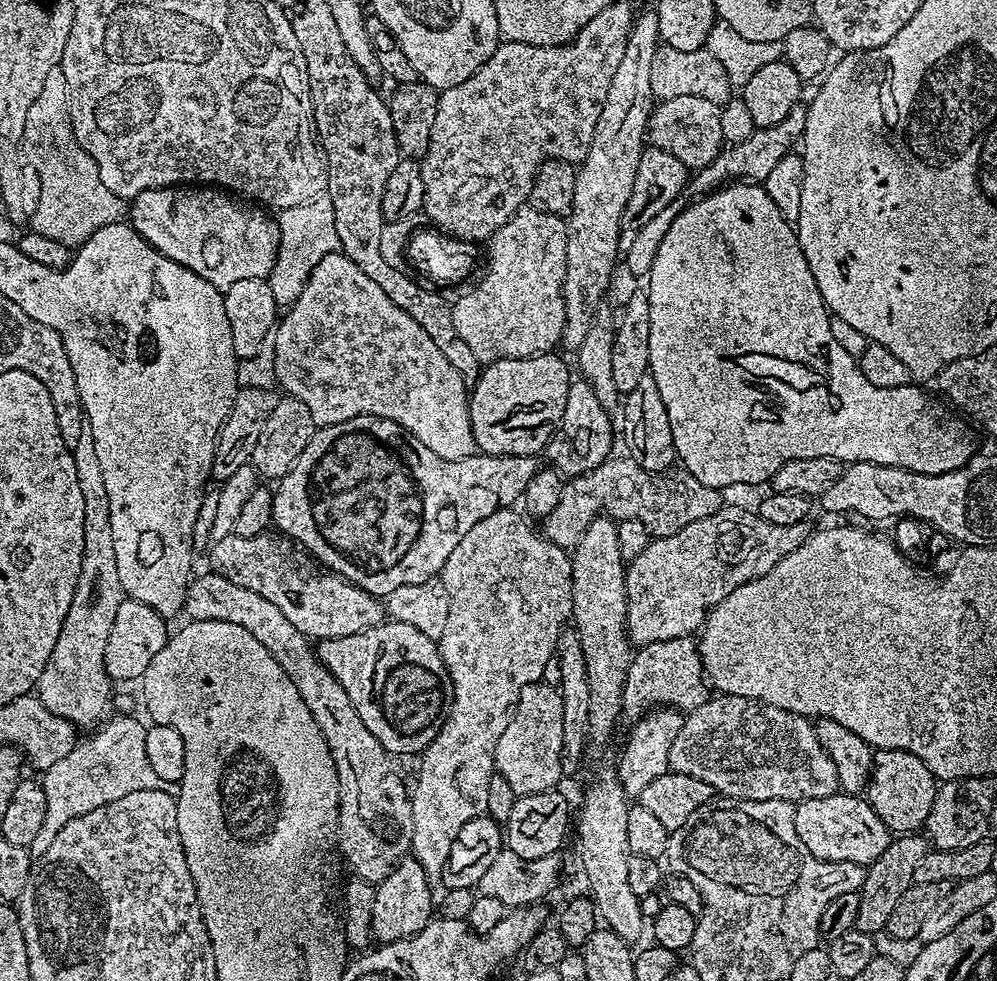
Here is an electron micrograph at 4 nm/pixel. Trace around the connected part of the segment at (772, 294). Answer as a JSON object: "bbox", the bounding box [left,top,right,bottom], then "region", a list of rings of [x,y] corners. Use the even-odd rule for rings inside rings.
{"bbox":[646,182,977,490],"region":[[[729,182],[717,192],[693,199],[691,203],[681,210],[678,218],[674,218],[670,230],[666,230],[666,238],[662,238],[662,246],[658,246],[658,254],[654,254],[654,266],[646,277],[646,291],[650,302],[648,370],[654,382],[658,382],[658,394],[662,394],[662,403],[666,405],[670,431],[674,434],[676,458],[683,471],[694,474],[694,478],[698,478],[702,486],[727,490],[735,484],[767,485],[774,473],[782,470],[782,466],[786,466],[786,462],[794,458],[832,456],[845,465],[870,462],[891,468],[905,468],[918,474],[946,474],[950,470],[966,466],[966,462],[977,455],[976,440],[972,437],[973,429],[963,419],[953,415],[939,399],[931,400],[920,389],[923,387],[912,384],[897,388],[874,386],[866,379],[866,374],[862,374],[857,357],[842,350],[838,338],[834,338],[833,317],[824,304],[818,282],[814,282],[814,274],[810,274],[810,266],[806,262],[806,254],[802,254],[796,229],[789,220],[782,218],[778,206],[774,206],[770,194],[766,194],[763,183]]]}

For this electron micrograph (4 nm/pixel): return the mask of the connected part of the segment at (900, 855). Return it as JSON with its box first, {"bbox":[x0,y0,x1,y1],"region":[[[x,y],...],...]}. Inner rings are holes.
{"bbox":[856,834,930,934],"region":[[[900,834],[893,839],[890,846],[886,846],[886,850],[882,850],[882,854],[878,854],[876,861],[867,865],[864,884],[859,891],[860,902],[856,919],[856,928],[859,932],[873,934],[887,929],[890,913],[894,906],[898,906],[898,898],[902,898],[902,894],[906,894],[906,890],[910,890],[910,886],[916,883],[918,862],[926,858],[928,851],[930,844],[923,835]]]}

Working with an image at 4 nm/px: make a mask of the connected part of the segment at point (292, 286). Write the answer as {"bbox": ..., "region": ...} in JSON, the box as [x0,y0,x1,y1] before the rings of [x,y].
{"bbox":[267,194,339,306],"region":[[[325,194],[315,196],[310,202],[302,202],[302,206],[281,208],[276,216],[276,225],[280,231],[278,258],[267,282],[274,294],[276,305],[287,306],[295,302],[298,294],[302,294],[318,262],[339,249],[338,230],[334,226],[334,202],[330,202],[330,198]]]}

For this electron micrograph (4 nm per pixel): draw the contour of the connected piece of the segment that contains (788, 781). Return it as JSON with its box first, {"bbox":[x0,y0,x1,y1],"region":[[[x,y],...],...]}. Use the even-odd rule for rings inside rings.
{"bbox":[670,695,841,802],"region":[[[713,695],[702,706],[698,706],[698,710],[685,715],[682,730],[678,730],[678,738],[674,738],[674,746],[670,746],[670,769],[678,774],[690,774],[690,778],[698,778],[701,782],[706,782],[721,797],[733,800],[791,800],[799,802],[810,798],[826,798],[841,791],[838,768],[834,766],[834,760],[830,758],[830,754],[826,754],[826,750],[822,750],[822,742],[818,742],[816,725],[809,717],[787,712],[778,706],[761,704],[759,700],[747,700],[741,696]]]}

